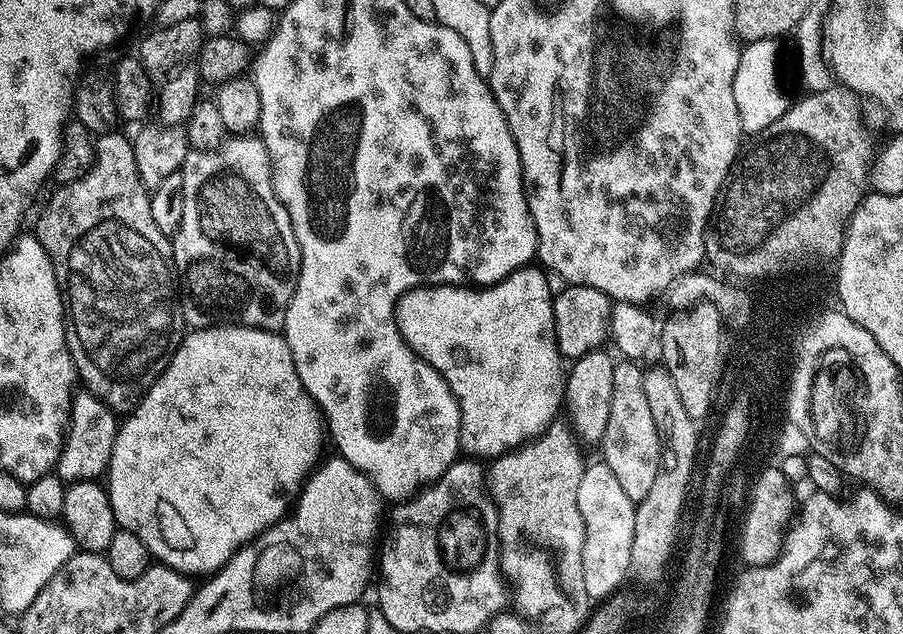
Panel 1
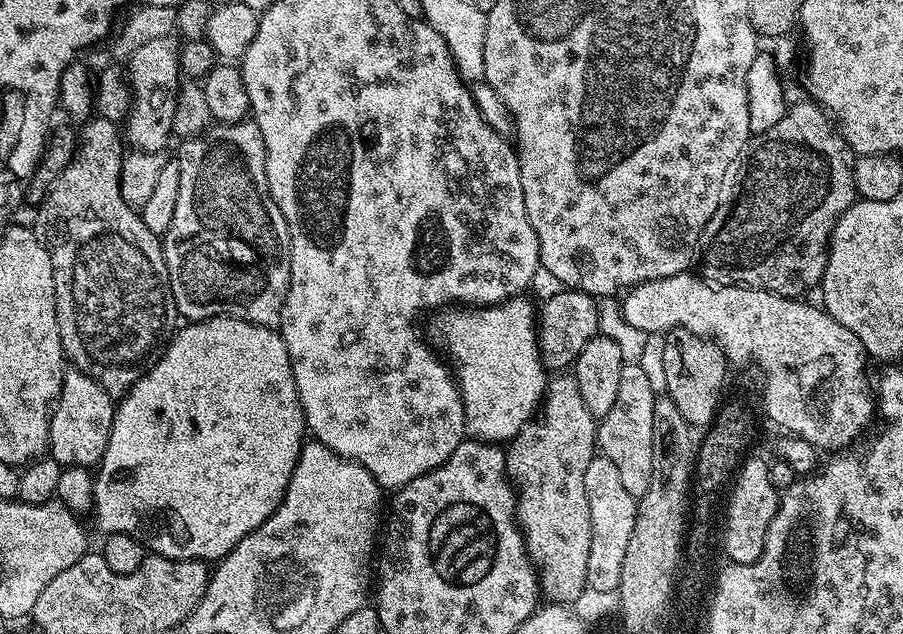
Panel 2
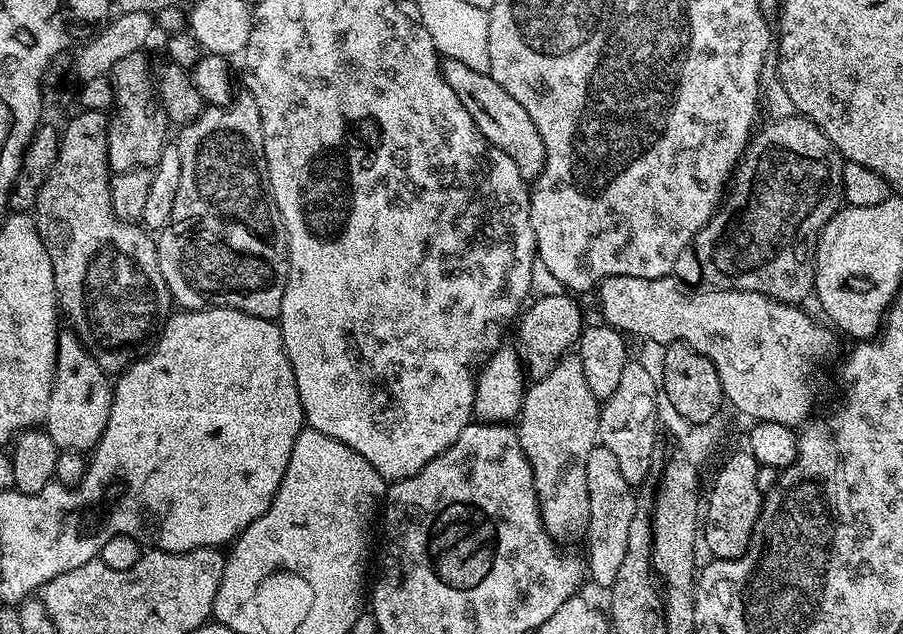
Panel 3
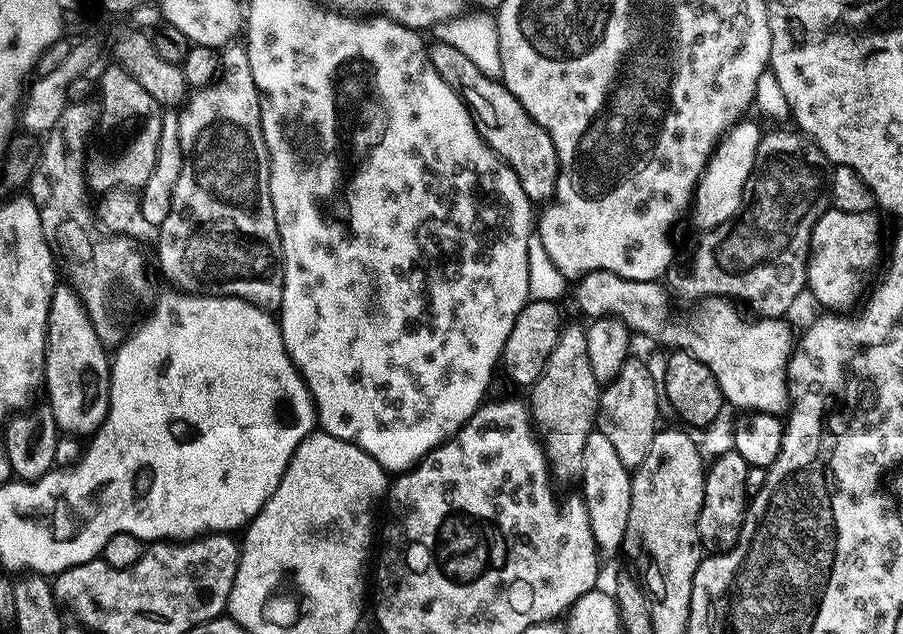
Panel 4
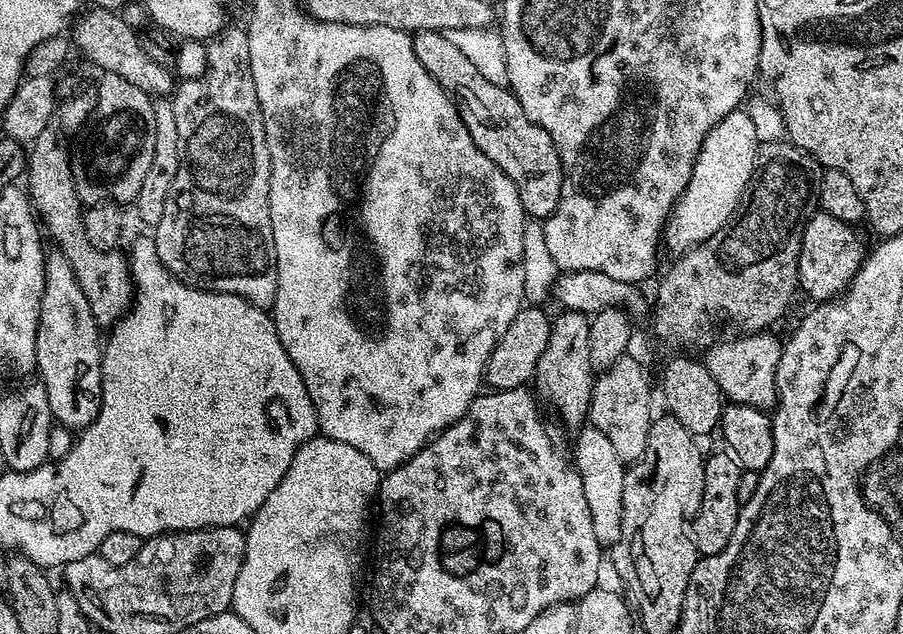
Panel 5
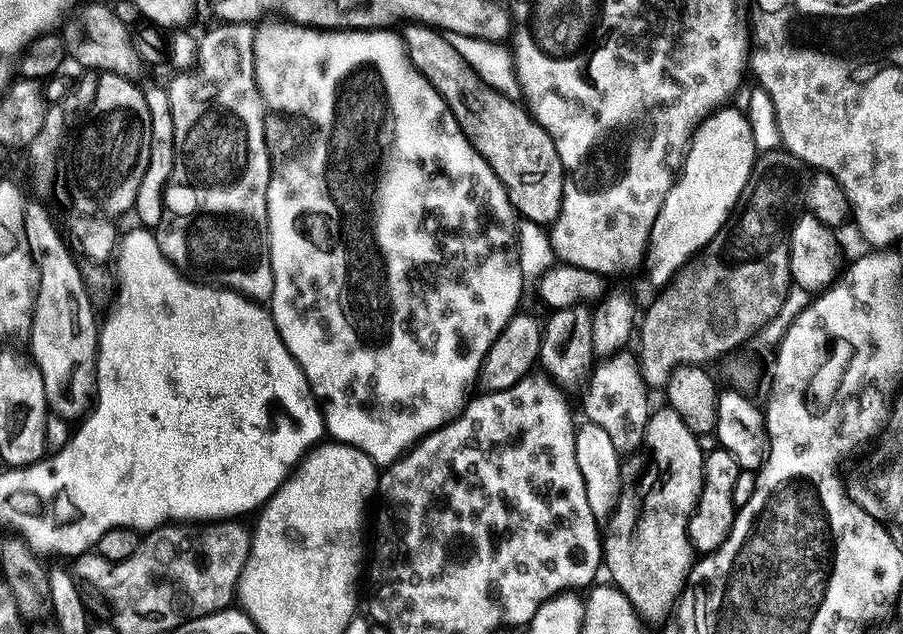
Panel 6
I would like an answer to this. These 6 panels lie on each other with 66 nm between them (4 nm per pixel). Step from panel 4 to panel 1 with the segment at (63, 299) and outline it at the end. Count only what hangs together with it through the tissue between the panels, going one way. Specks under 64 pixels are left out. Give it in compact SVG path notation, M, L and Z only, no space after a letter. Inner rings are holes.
M80 390L73 395L72 408L68 411L66 431L60 446L60 456L56 460L55 475L65 482L77 480L99 481L108 471L110 454L114 450L117 413L106 407L93 392Z

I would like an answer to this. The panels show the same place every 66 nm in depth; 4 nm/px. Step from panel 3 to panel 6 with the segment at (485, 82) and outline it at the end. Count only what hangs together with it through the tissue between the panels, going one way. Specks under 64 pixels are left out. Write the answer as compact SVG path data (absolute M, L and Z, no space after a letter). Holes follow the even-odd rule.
M427 24L403 25L402 39L410 62L432 83L448 103L468 141L486 158L494 174L504 183L510 202L525 220L551 226L560 217L566 173L550 134L530 115L523 103L489 88L454 50L445 33Z

